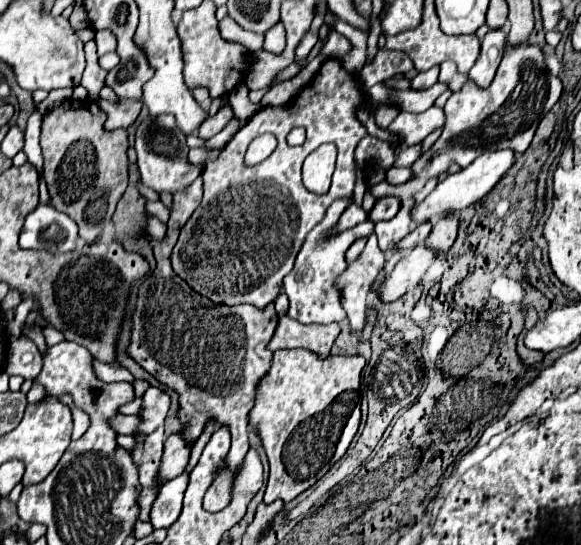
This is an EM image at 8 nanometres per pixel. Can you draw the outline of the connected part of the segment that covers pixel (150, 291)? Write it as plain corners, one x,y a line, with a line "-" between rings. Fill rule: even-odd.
196,179
184,193
172,193
172,207
170,207
170,219
166,223
168,231
162,241
156,241
148,235
148,241
152,243
152,251
156,257
156,269
148,279
144,279
138,285
138,297
132,313
132,331
130,331
130,345
126,353
150,375
154,375
162,385
170,387
178,393
178,419
182,423
182,435
184,441
196,443
202,435
206,423
214,419
218,425
226,425
232,435
232,447
226,457
225,468
216,475
212,487
204,495
204,509
211,513
224,509
232,498
232,481
234,481
236,469
246,451
248,451
248,413
256,399
256,385
260,383
260,377
268,373
268,365
272,363
272,353
266,349
268,341
272,339
272,333
278,323
278,315
274,311
274,303
270,303
266,309
256,309
252,305
216,305
210,299
198,295
190,285
180,279
172,267
170,267
170,251
178,239
180,227
190,219
192,211
200,205
202,197
202,181

